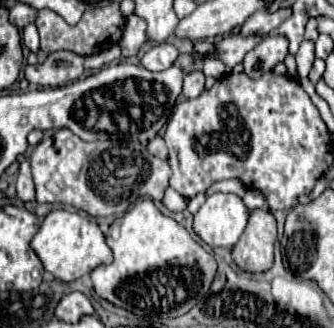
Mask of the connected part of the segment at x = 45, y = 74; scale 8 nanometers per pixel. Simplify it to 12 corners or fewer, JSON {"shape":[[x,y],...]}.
{"shape":[[52,52],[26,66],[30,84],[58,88],[84,74],[84,56]]}

